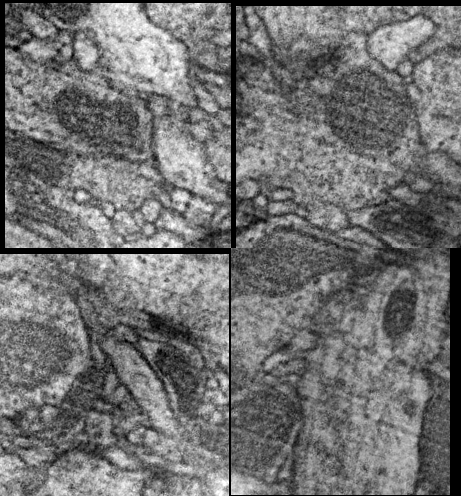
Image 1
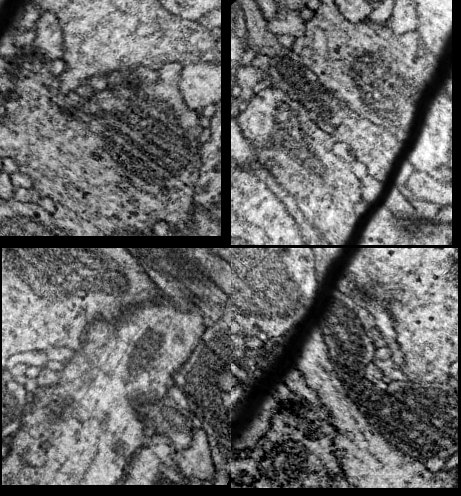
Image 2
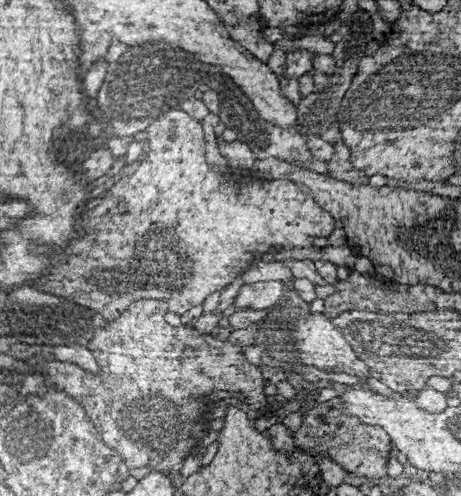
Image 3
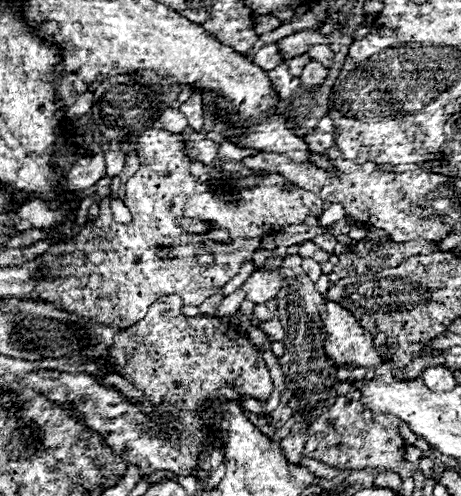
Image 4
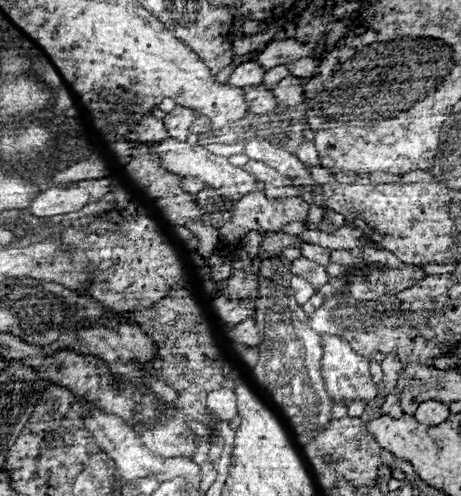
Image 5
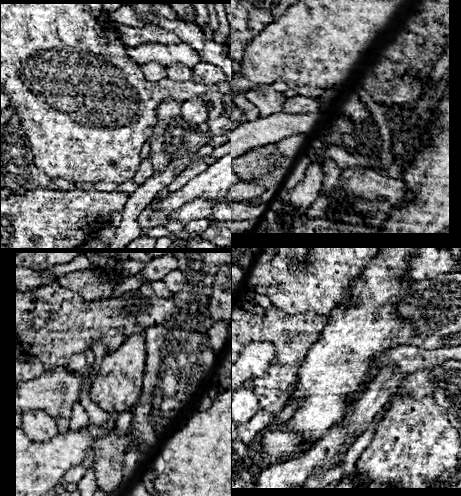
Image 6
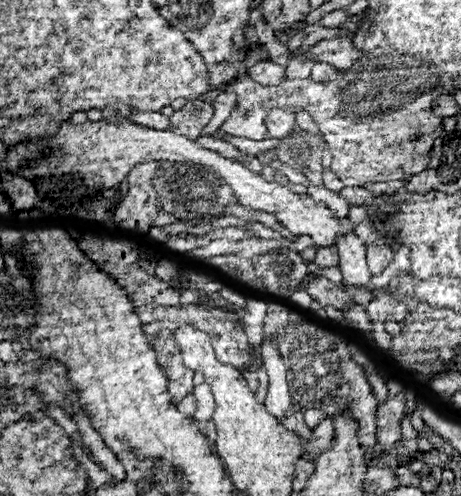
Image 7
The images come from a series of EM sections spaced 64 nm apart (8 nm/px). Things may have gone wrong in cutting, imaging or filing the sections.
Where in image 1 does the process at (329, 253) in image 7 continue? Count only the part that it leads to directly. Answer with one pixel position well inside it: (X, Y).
(152, 209)

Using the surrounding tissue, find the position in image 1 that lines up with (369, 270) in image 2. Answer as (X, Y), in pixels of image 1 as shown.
(179, 307)

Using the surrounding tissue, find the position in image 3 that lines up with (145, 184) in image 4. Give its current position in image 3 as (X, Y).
(153, 174)

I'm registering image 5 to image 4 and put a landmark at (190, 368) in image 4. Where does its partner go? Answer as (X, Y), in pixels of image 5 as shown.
(207, 353)

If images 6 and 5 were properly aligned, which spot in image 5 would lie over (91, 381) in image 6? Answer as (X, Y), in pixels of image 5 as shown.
(381, 379)

